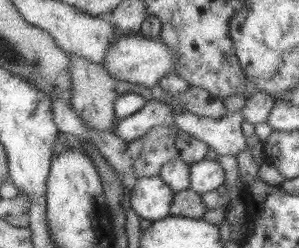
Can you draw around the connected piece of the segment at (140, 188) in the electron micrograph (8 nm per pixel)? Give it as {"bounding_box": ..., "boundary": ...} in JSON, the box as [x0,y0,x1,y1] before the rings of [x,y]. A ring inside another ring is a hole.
{"bounding_box":[130,174,175,221],"boundary":[[[158,174],[134,179],[130,190],[130,206],[142,220],[157,221],[169,214],[175,192]]]}

